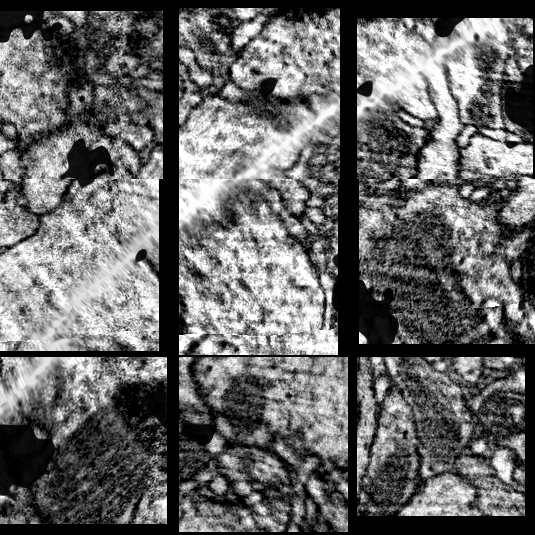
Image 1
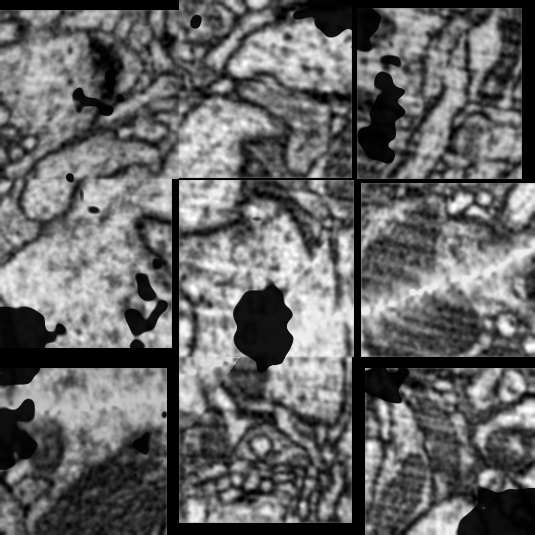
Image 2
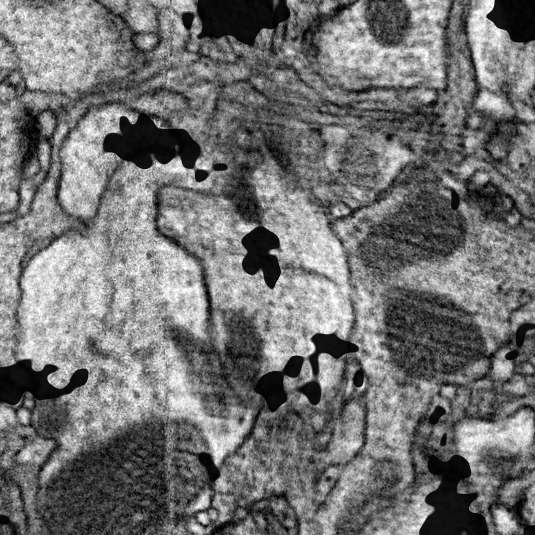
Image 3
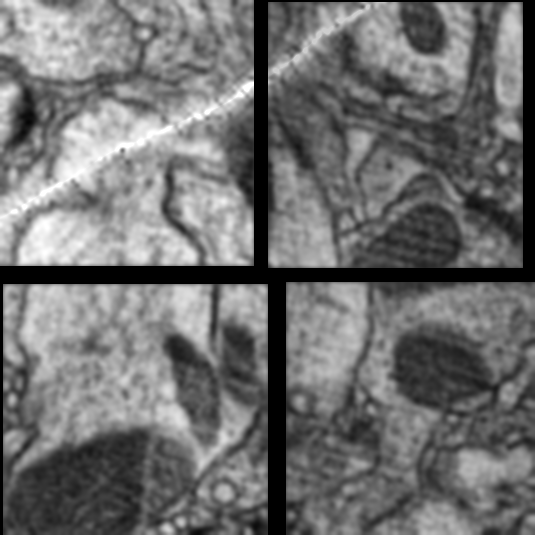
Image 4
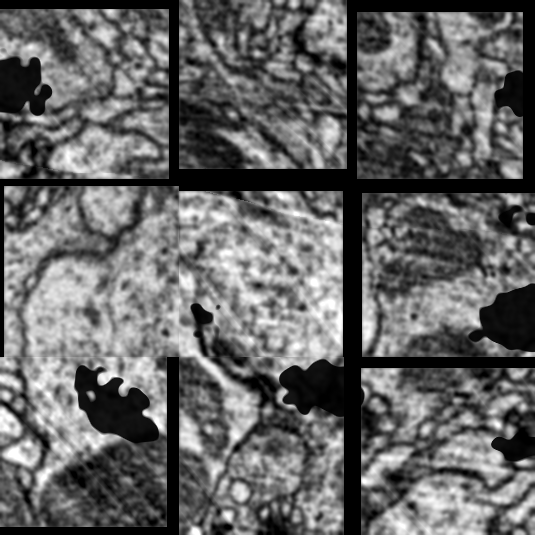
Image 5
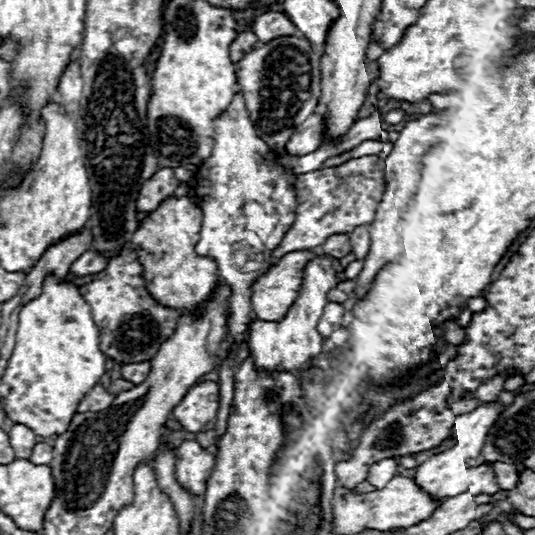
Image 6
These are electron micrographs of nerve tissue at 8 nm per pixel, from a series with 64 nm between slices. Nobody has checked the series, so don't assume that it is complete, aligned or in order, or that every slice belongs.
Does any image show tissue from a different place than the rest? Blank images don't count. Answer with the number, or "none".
6

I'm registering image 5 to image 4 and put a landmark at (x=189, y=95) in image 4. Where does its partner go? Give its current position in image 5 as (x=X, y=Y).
(x=162, y=109)

